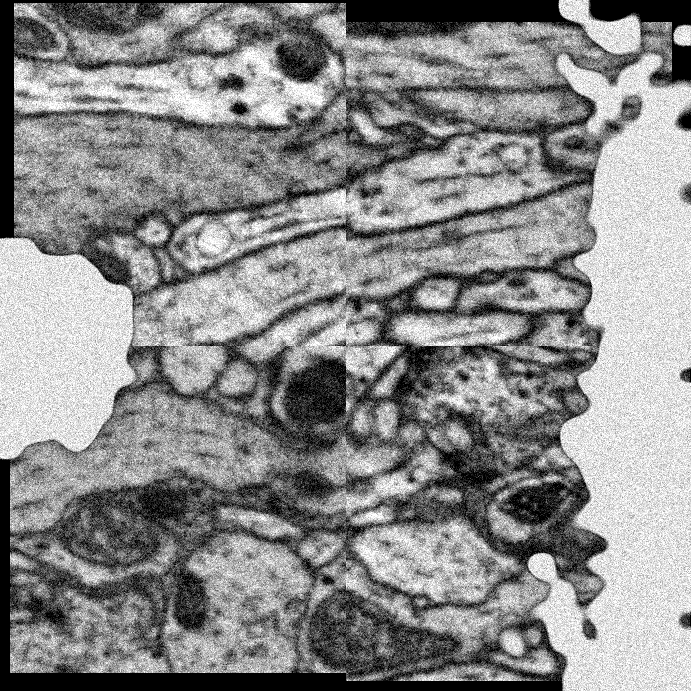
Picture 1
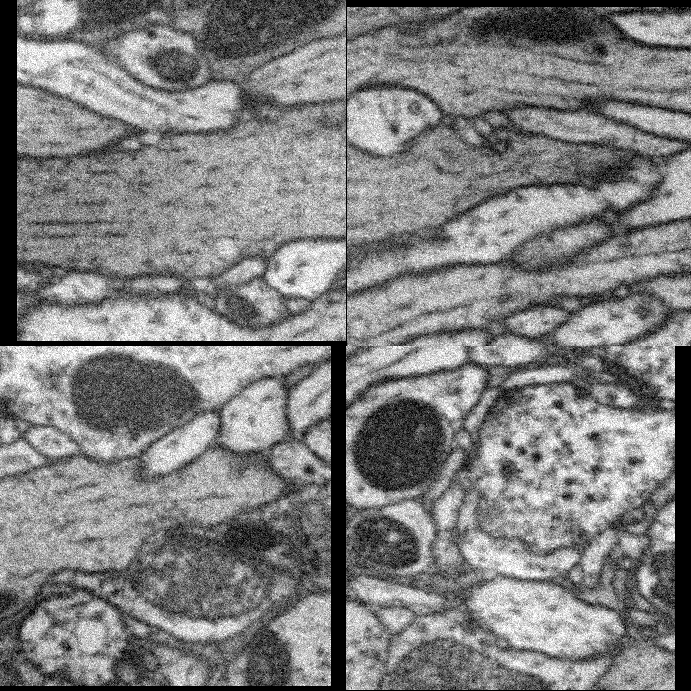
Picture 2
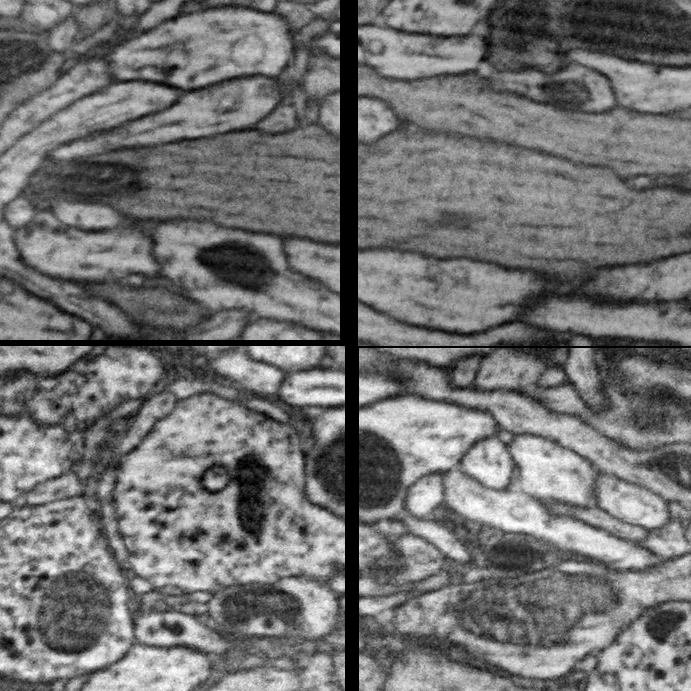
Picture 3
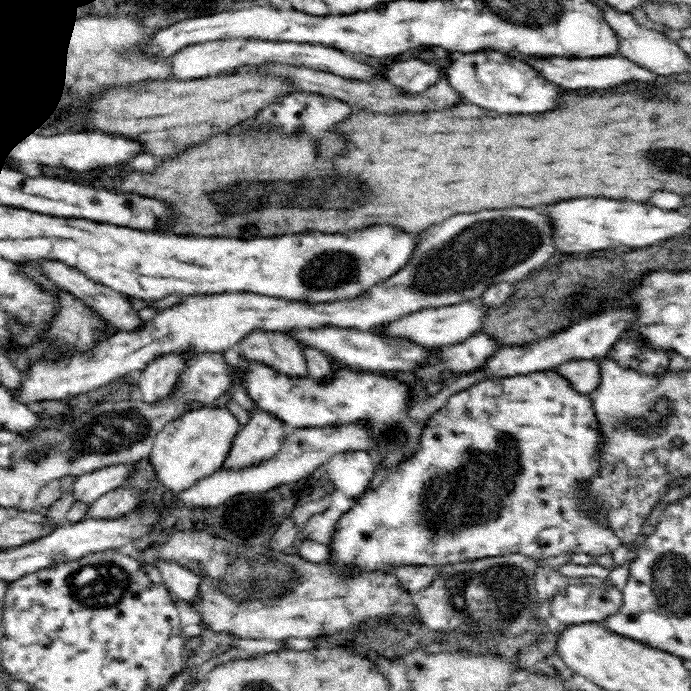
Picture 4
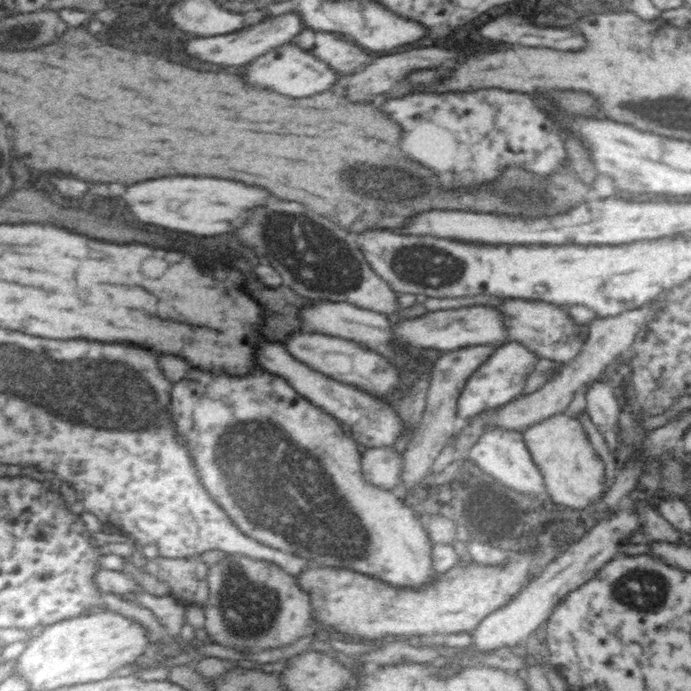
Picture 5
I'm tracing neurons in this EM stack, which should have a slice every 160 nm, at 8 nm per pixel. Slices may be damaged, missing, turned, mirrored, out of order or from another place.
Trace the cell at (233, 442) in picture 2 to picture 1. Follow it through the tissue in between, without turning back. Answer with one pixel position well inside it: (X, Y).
(192, 361)

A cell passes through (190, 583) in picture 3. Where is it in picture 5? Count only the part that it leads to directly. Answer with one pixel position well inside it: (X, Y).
(281, 470)

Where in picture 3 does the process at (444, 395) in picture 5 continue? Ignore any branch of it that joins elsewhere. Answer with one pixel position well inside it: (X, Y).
(505, 370)

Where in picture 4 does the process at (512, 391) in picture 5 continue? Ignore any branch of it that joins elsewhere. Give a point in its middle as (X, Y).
(301, 403)

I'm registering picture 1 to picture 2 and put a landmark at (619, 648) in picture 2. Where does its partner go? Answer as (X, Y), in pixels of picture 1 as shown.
(530, 597)

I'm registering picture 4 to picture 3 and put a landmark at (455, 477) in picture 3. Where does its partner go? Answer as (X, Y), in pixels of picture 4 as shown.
(309, 448)

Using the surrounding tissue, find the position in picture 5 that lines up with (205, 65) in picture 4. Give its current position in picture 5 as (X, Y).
(564, 72)

